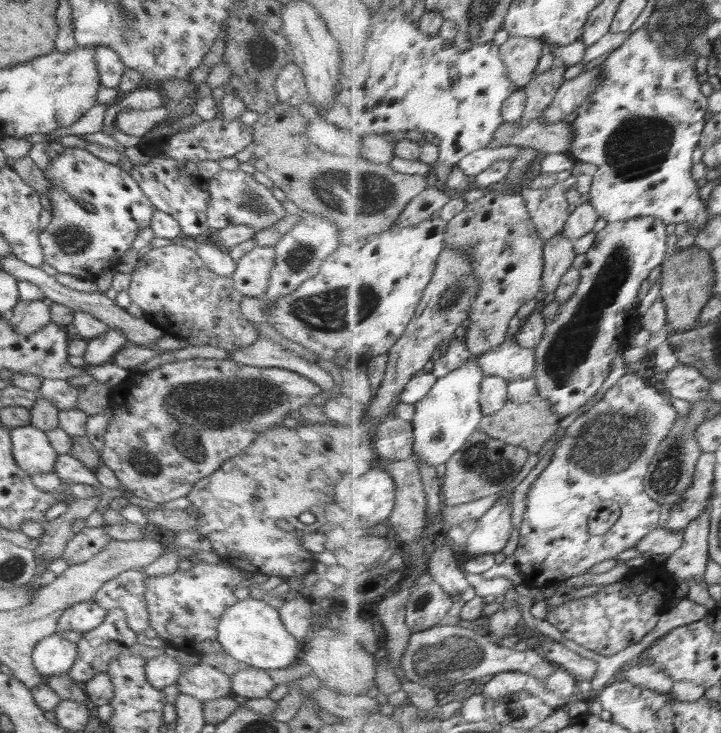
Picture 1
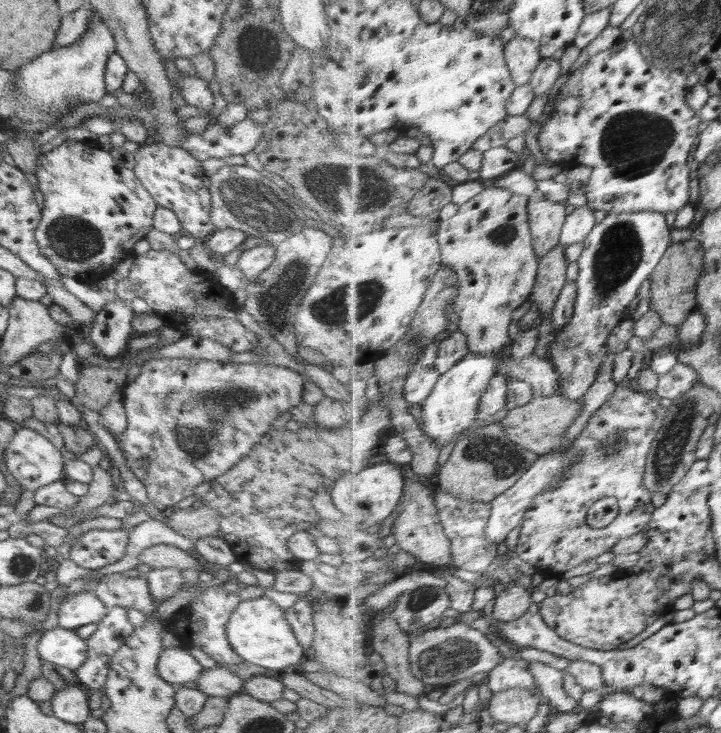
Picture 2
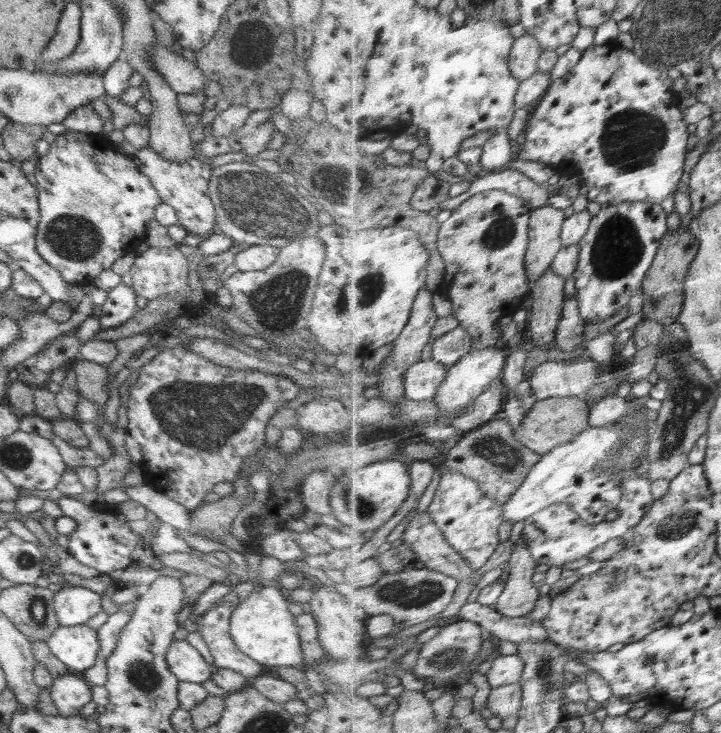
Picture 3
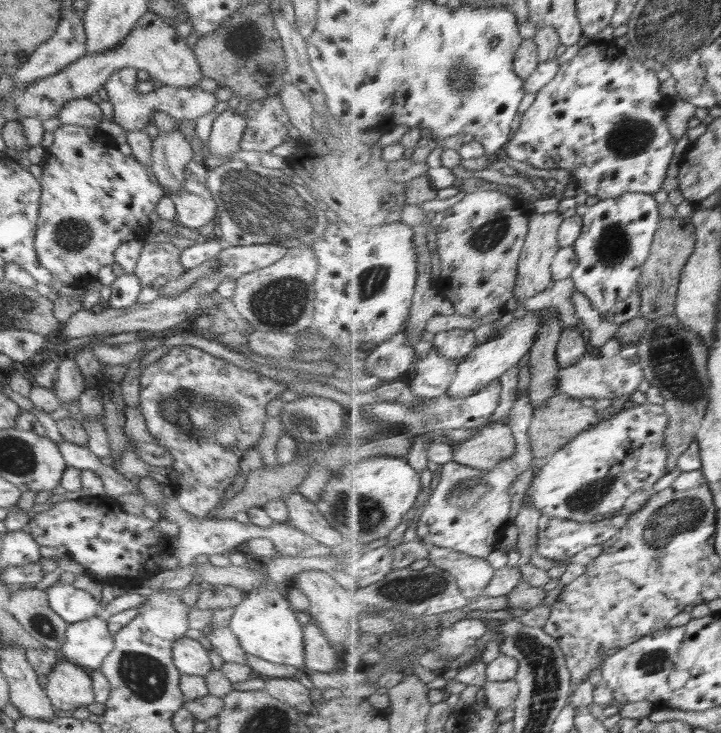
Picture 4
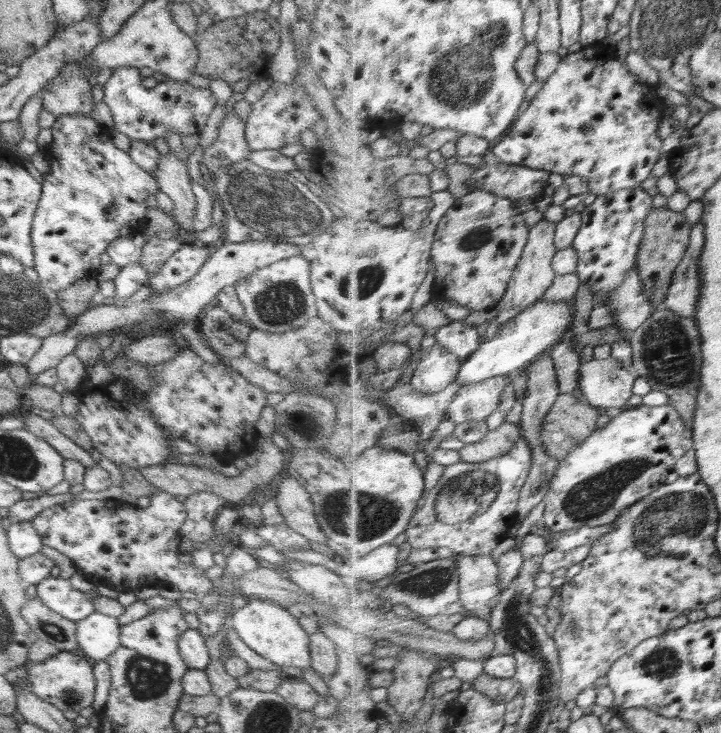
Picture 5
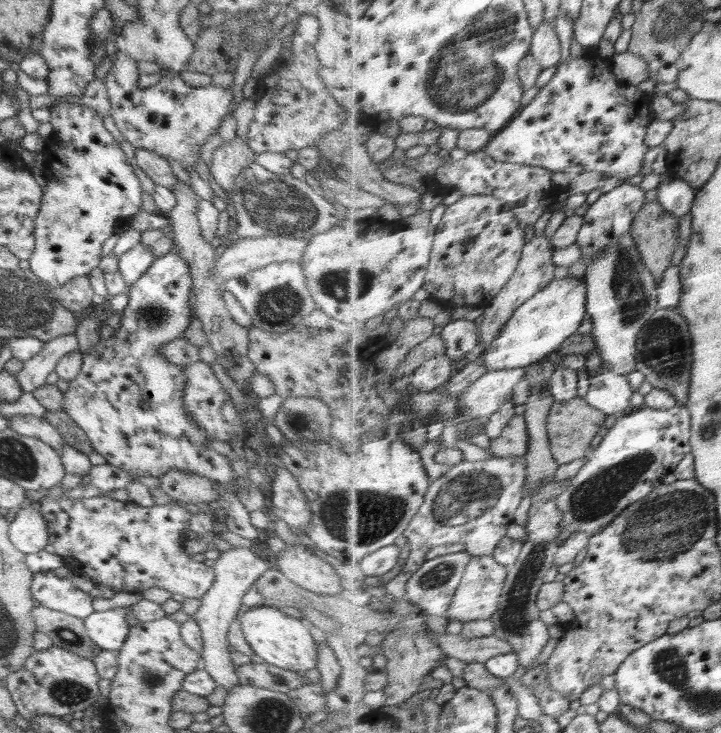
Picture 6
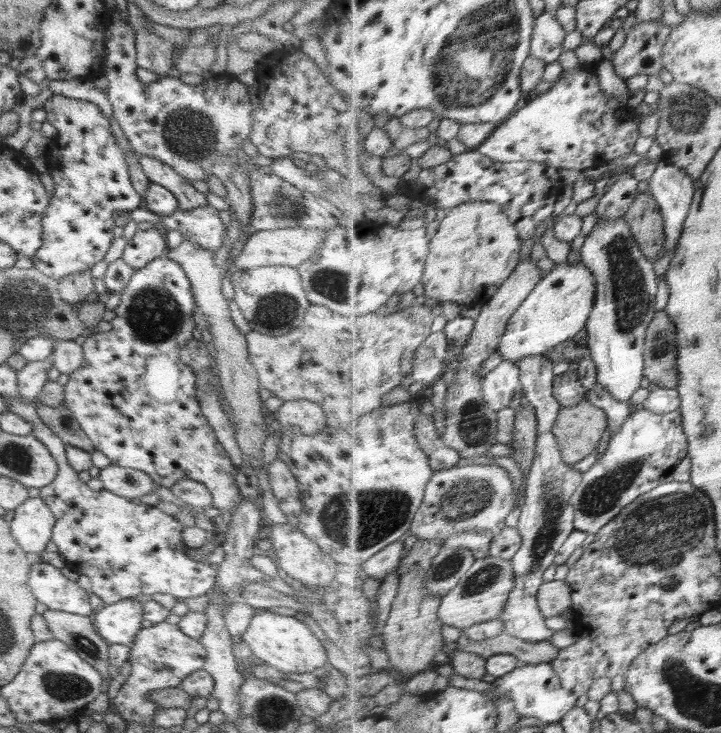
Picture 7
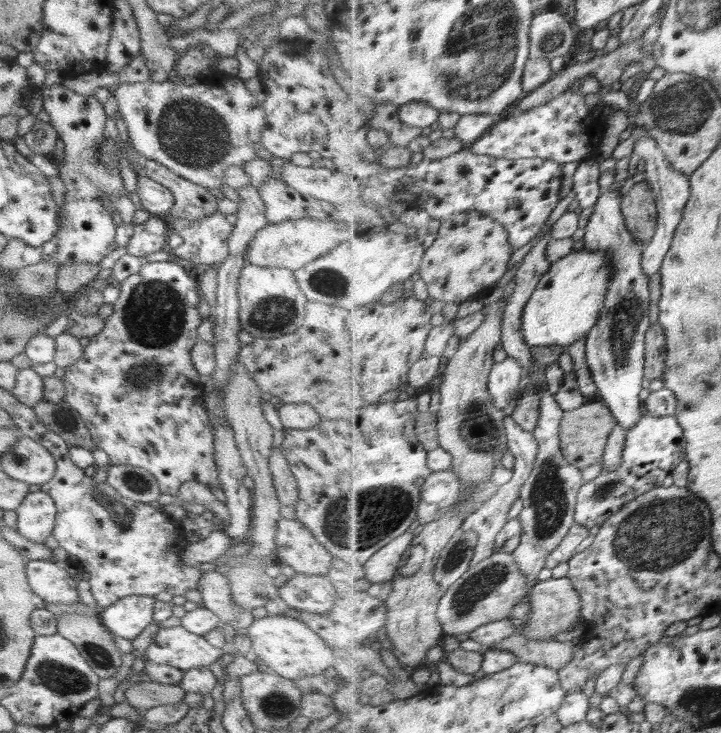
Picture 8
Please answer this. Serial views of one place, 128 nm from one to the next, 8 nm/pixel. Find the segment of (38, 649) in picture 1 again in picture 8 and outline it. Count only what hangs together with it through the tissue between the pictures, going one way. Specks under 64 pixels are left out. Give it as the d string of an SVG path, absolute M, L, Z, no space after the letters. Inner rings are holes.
M130 595L99 612L100 621L114 638L134 640L154 620L154 597Z

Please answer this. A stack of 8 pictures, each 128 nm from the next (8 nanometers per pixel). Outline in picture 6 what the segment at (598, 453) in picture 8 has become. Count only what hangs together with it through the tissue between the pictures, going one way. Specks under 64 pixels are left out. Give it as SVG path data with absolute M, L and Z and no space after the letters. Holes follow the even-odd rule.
M576 398L570 403L557 402L549 416L549 433L556 460L562 464L570 464L574 460L588 457L594 438L606 424L608 414L589 404L585 398Z

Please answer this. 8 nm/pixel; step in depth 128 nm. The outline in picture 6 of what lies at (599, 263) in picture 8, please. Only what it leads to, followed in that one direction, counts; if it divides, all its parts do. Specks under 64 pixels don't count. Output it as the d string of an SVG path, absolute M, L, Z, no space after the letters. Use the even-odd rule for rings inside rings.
M556 277L536 297L522 305L501 332L502 335L482 354L488 372L528 368L555 353L577 334L585 322L589 310L589 286L586 282L566 277Z

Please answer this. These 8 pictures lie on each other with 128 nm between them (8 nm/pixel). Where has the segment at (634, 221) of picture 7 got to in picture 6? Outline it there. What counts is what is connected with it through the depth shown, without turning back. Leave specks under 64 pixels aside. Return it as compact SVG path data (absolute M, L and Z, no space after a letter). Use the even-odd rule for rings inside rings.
M658 199L648 201L637 216L632 235L660 286L680 246L680 216L669 214Z

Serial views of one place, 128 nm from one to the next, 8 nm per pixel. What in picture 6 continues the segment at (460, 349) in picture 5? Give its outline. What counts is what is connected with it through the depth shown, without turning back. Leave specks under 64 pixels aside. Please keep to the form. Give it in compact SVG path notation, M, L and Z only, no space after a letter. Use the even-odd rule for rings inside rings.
M453 319L441 335L446 340L447 355L456 363L464 361L466 354L470 354L482 340L476 322L470 319Z

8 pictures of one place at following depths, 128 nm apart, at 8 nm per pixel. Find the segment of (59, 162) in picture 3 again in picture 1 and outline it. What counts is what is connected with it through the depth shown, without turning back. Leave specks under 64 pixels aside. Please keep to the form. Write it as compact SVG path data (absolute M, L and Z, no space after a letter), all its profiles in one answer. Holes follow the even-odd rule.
M66 147L57 158L49 161L49 167L43 175L51 184L51 220L49 225L39 232L39 243L42 245L45 262L59 273L72 274L80 280L94 280L102 271L115 269L124 252L132 248L132 242L140 234L140 230L150 226L156 208L131 174L85 149Z

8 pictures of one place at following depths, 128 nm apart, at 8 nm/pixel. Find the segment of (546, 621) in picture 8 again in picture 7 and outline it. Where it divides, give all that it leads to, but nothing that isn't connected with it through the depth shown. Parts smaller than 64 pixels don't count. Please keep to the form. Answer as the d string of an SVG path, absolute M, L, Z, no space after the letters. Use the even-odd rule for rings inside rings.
M567 579L549 581L541 588L539 602L546 619L562 617L566 610L573 608L573 587Z

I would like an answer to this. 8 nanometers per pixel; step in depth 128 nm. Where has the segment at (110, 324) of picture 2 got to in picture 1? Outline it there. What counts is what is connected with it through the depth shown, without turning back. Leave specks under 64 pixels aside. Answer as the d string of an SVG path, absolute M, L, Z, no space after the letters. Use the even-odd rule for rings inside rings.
M108 327L106 334L92 338L87 344L86 353L82 356L85 366L99 366L112 362L112 358L120 351L126 341L118 328Z

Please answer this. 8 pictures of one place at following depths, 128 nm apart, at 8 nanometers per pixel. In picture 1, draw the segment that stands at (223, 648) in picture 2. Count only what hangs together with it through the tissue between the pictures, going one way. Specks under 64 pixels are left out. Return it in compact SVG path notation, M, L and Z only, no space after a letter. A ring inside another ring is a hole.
M202 560L193 562L193 567L187 571L175 570L172 574L145 576L145 599L148 620L157 632L157 636L170 646L181 650L184 655L190 654L225 654L218 642L217 626L224 612L238 601L234 595L234 587L238 584L248 585L243 571L238 568L228 568L219 564L210 564Z

